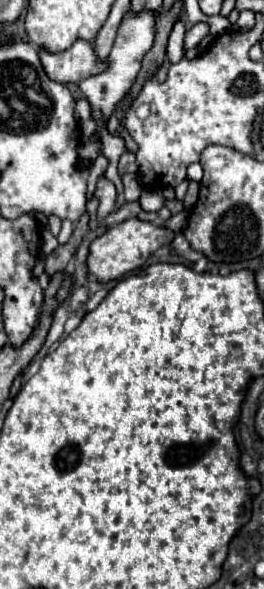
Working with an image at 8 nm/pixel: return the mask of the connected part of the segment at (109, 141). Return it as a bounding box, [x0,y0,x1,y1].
[100,128,126,194]

